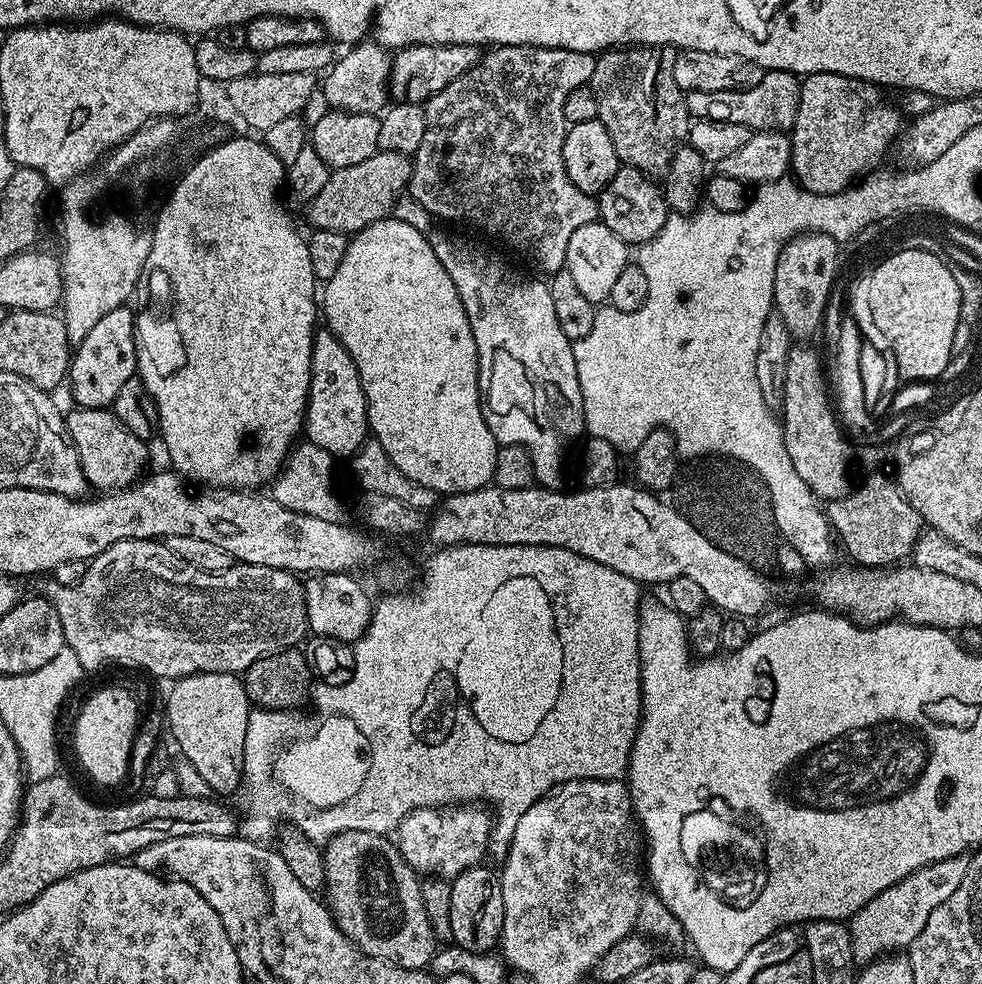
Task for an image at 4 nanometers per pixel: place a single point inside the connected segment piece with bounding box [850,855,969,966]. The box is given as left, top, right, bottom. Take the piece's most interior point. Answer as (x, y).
(888, 924)

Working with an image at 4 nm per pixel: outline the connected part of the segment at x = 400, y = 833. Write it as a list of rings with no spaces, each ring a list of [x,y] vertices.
[[[475,803],[459,806],[440,806],[430,808],[416,808],[406,818],[402,818],[399,828],[395,829],[394,840],[398,845],[404,861],[417,872],[417,874],[431,874],[436,878],[451,878],[462,874],[462,870],[472,868],[481,863],[490,852],[490,841],[494,820],[491,815],[483,812],[483,807]]]

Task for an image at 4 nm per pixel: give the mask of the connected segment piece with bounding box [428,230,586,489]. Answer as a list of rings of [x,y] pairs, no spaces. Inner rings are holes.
[[[439,230],[433,231],[428,236],[430,246],[434,254],[438,254],[438,262],[446,266],[446,274],[450,274],[454,286],[458,290],[458,298],[462,298],[462,306],[466,310],[466,318],[470,318],[470,330],[476,339],[476,349],[478,350],[478,362],[480,363],[480,390],[482,393],[482,407],[484,409],[484,421],[494,434],[497,445],[505,444],[522,444],[532,459],[534,474],[536,475],[535,483],[541,488],[559,489],[564,480],[564,459],[568,456],[568,451],[572,447],[581,443],[582,437],[586,432],[584,423],[584,407],[582,406],[582,390],[578,386],[578,370],[574,366],[574,354],[572,353],[572,341],[562,334],[558,326],[558,314],[554,314],[554,298],[552,297],[551,287],[540,280],[527,280],[520,272],[515,272],[506,261],[500,256],[495,256],[492,252],[483,252],[480,248],[475,248],[468,240],[463,240],[460,236],[447,236]]]

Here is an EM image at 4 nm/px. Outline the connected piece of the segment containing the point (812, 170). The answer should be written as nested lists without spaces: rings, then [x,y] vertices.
[[[819,72],[801,79],[798,118],[790,130],[792,141],[790,172],[802,187],[814,194],[838,194],[853,187],[861,178],[867,177],[873,170],[881,167],[880,159],[887,154],[891,144],[893,147],[897,143],[902,131],[900,108],[893,101],[891,104],[890,101],[884,100],[883,94],[885,95],[875,84],[842,74]]]

